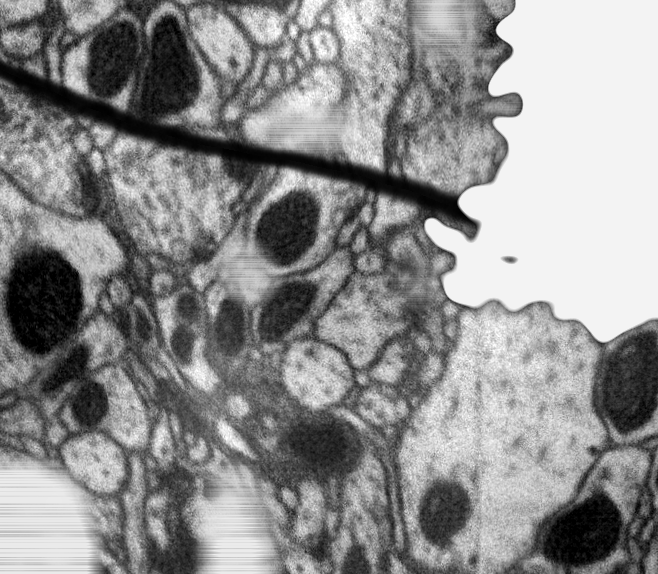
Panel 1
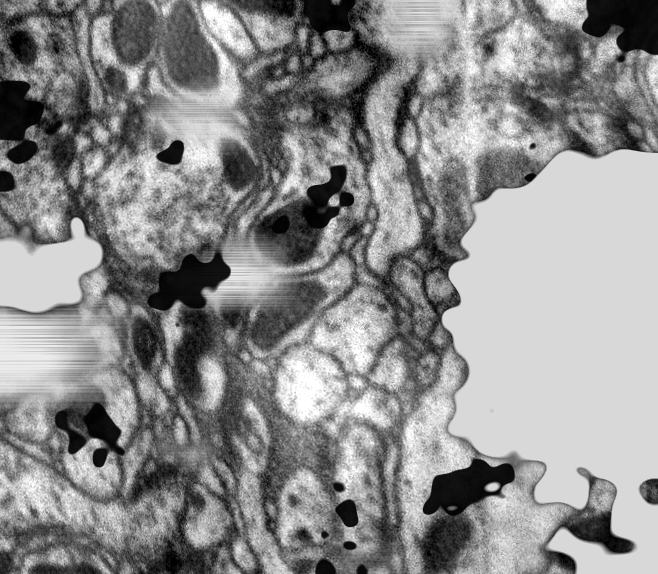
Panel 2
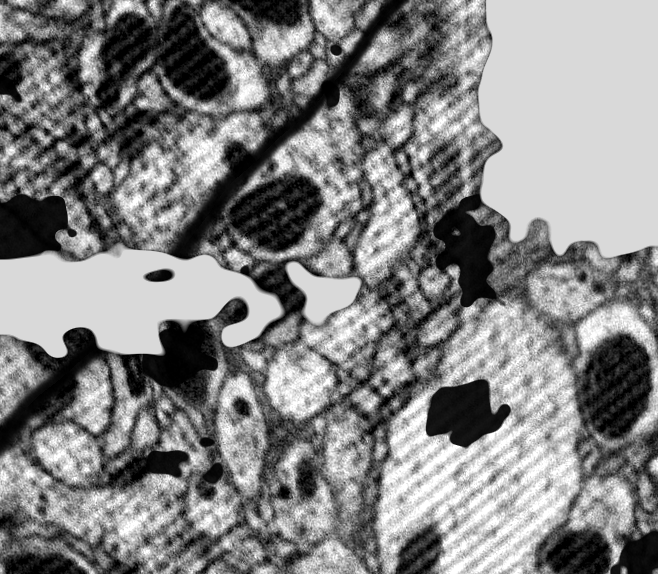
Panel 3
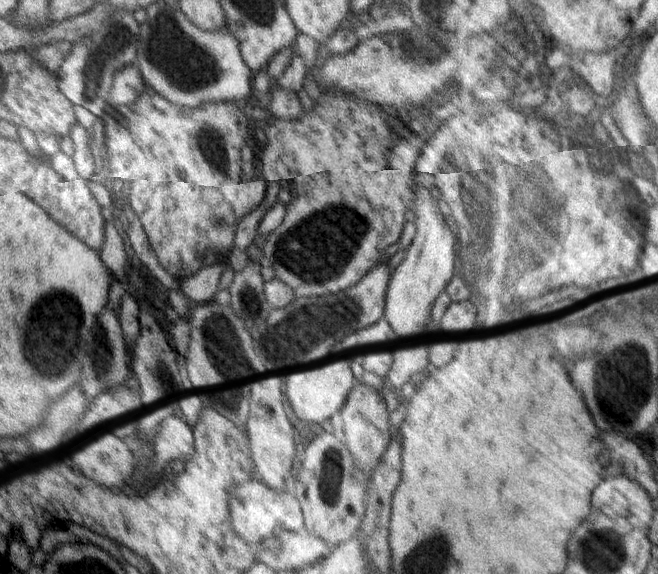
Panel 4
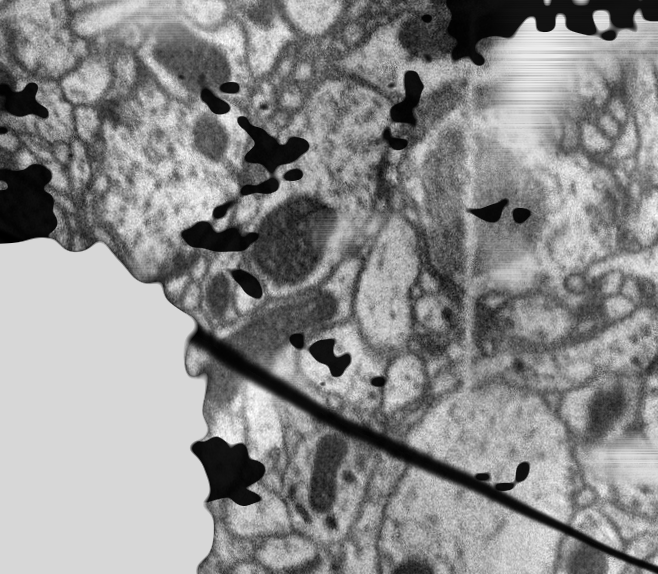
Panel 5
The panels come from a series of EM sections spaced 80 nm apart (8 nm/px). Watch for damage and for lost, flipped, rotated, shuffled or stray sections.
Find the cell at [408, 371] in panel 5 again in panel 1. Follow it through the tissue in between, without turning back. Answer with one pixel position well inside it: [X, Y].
[389, 371]

